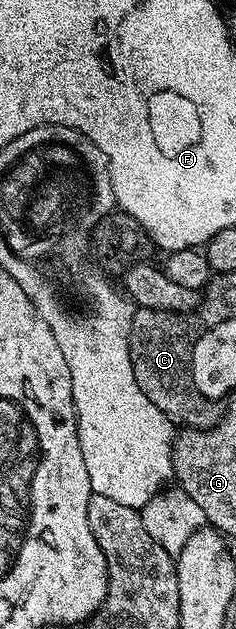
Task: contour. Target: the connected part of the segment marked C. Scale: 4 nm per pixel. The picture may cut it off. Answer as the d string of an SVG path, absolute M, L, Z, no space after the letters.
M137 308L130 330L132 369L144 397L148 397L148 401L152 401L152 405L156 405L171 423L182 429L209 431L218 422L220 413L198 407L201 395L190 377L194 335L183 319L175 312Z

